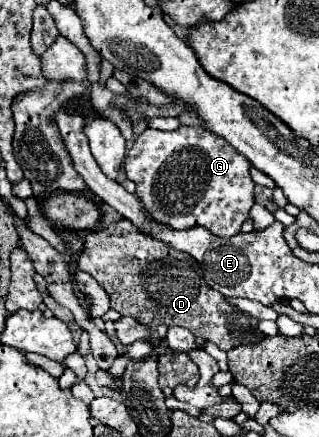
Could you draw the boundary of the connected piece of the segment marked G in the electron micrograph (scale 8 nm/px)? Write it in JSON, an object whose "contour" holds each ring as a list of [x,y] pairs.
{"contour":[[[181,125],[175,131],[157,131],[147,127],[135,139],[135,145],[131,147],[125,159],[127,177],[137,185],[137,195],[157,221],[167,223],[173,229],[189,229],[201,225],[215,233],[217,237],[237,235],[245,219],[249,219],[249,211],[255,205],[255,183],[251,179],[249,169],[251,169],[249,161],[241,157],[225,139],[213,135],[203,127],[187,125]]]}

